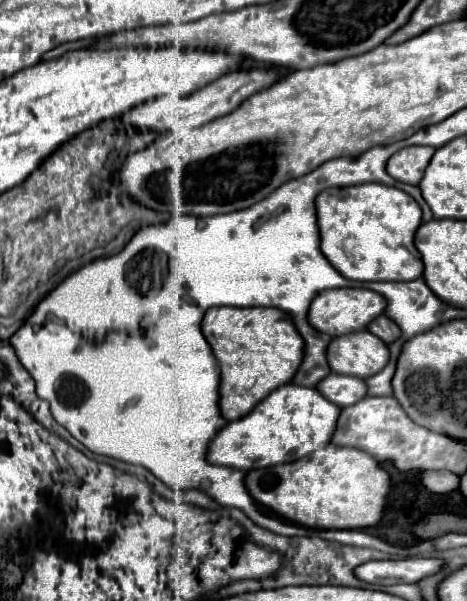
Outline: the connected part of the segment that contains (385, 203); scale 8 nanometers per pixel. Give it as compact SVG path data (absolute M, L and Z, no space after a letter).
M380 183L332 187L316 197L316 217L322 237L322 253L346 277L354 281L414 281L422 277L422 257L414 247L414 233L422 223L422 209L404 191Z

